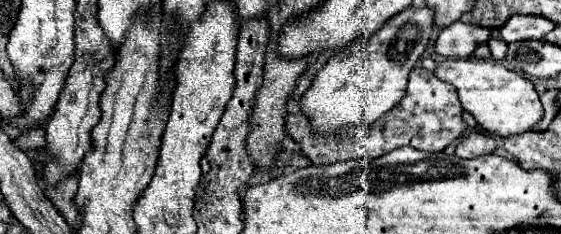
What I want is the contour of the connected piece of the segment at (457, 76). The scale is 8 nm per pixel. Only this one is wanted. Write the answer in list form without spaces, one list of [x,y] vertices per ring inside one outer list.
[[[474,58],[444,60],[438,64],[436,74],[440,80],[452,84],[458,90],[462,108],[470,112],[476,118],[476,122],[490,134],[496,134],[500,138],[522,134],[544,118],[544,108],[540,104],[534,84],[528,78],[504,68],[498,62],[492,64],[488,60],[474,60]]]

